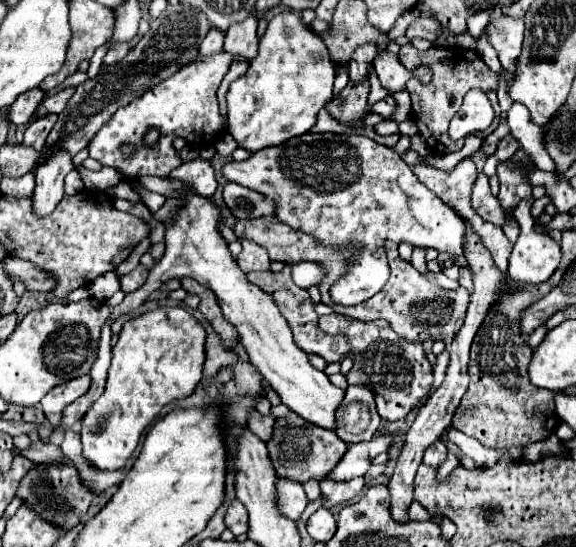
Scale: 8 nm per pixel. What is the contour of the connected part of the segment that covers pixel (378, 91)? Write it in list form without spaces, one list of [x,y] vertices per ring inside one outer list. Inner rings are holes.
[[[373,66],[370,67],[370,91],[369,91],[369,105],[373,105],[373,103],[377,103],[377,101],[381,101],[383,97],[387,97],[387,93],[383,93],[383,87],[379,85],[379,79],[375,77],[375,73],[373,73]]]

